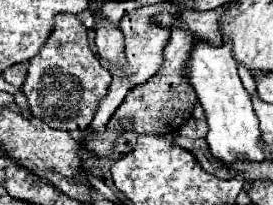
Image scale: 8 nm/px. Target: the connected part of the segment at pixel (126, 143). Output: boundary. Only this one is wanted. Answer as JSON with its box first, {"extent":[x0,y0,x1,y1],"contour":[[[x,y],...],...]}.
{"extent":[85,30,197,156],"contour":[[[171,30],[171,38],[163,50],[163,64],[149,82],[135,86],[115,110],[107,122],[107,130],[97,136],[89,136],[85,146],[97,156],[123,156],[133,150],[139,134],[173,134],[179,130],[181,122],[189,120],[197,96],[185,82],[185,62],[189,62],[189,50],[193,48],[193,36],[183,30]]]}

